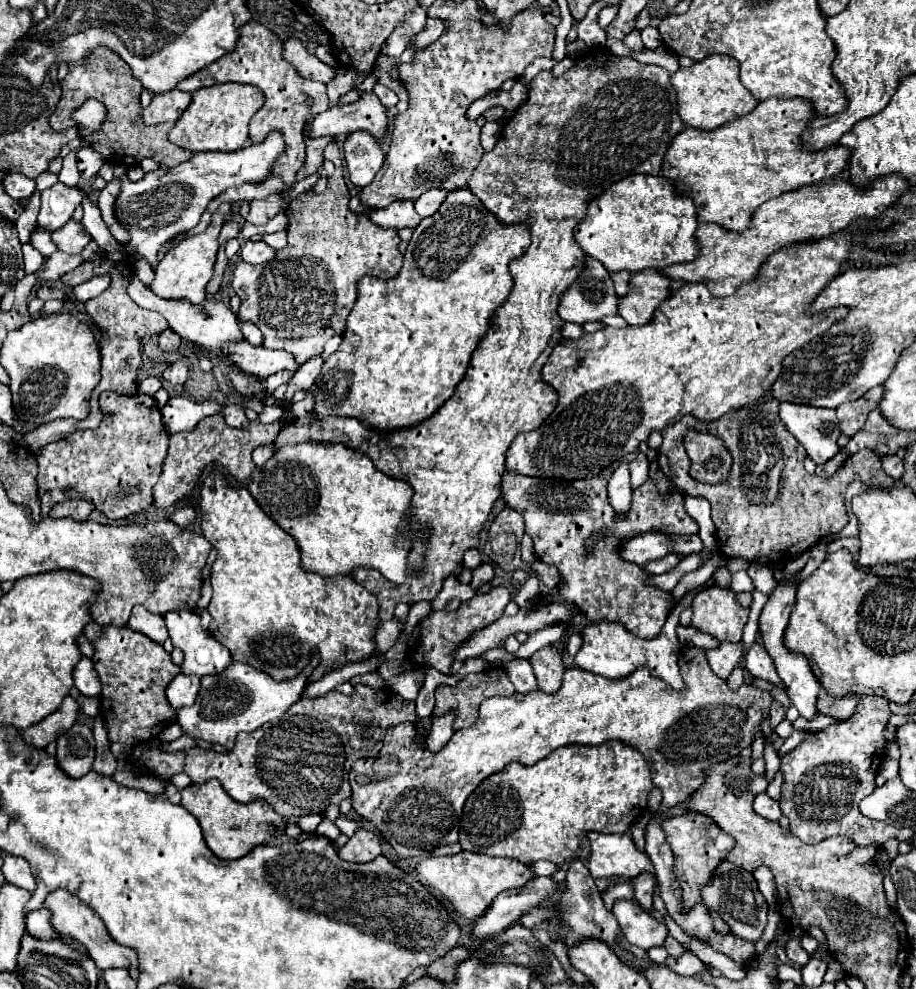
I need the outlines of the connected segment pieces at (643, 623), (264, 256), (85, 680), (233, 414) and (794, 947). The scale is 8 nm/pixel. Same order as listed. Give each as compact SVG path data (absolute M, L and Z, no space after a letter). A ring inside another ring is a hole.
M506 472L502 476L502 494L508 506L512 506L514 510L522 510L522 516L526 522L526 534L534 540L536 558L558 568L560 578L562 578L558 584L558 594L564 602L574 604L592 622L600 622L600 620L622 622L638 638L658 636L658 632L666 624L670 610L674 608L672 592L650 586L652 574L648 574L638 564L626 562L618 554L618 550L622 550L622 542L626 542L626 538L630 536L634 538L650 530L658 530L666 534L696 534L698 522L690 518L690 514L686 512L682 492L670 486L666 494L660 494L652 478L648 478L638 490L632 492L630 512L624 516L616 514L614 508L610 506L608 480L602 476L594 476L586 480L572 480L572 482L558 482L558 480L544 480L544 478L532 478L532 476L520 476L514 472Z
M246 240L244 246L242 246L242 260L248 262L248 264L264 264L268 260L274 258L276 250L272 246L268 246L266 242L262 240Z
M82 658L78 666L74 668L74 686L84 694L84 696L100 696L102 692L102 682L98 682L98 674L94 670L94 660L92 658Z
M230 404L224 408L224 420L228 426L234 426L234 428L248 428L248 424L250 424L244 410L236 404Z
M792 938L792 940L788 942L788 946L786 946L786 954L790 956L792 962L798 962L798 964L802 964L802 966L810 960L810 954L800 946L800 942L798 942L796 938Z

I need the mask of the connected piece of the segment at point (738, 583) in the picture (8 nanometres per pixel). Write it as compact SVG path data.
M740 570L736 574L732 574L732 586L730 586L734 592L754 592L754 582L752 578L748 576L746 570Z

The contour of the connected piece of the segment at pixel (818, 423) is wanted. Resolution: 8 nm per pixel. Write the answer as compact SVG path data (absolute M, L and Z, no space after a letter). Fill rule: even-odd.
M780 402L780 420L794 434L794 438L806 448L816 464L830 460L838 454L838 418L836 410L822 410L812 406L798 406L792 402Z

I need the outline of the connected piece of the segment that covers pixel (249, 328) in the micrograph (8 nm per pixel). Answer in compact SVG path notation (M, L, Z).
M240 322L240 328L246 336L246 340L252 344L252 346L260 346L262 344L262 332L254 326L254 324L246 324L246 322Z

